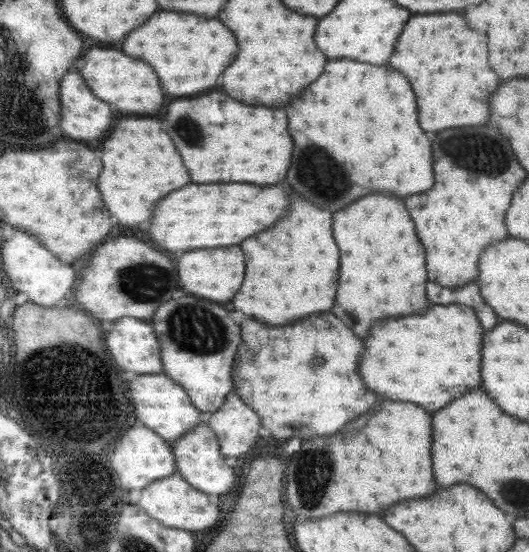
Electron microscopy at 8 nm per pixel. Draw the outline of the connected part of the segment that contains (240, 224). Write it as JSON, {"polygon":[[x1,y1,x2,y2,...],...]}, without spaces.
{"polygon":[[187,184,173,190,163,202,157,202,149,222,149,236,155,246,169,252,187,252,199,248,237,246,245,238,269,228,287,212,289,188,253,186,253,184]]}

